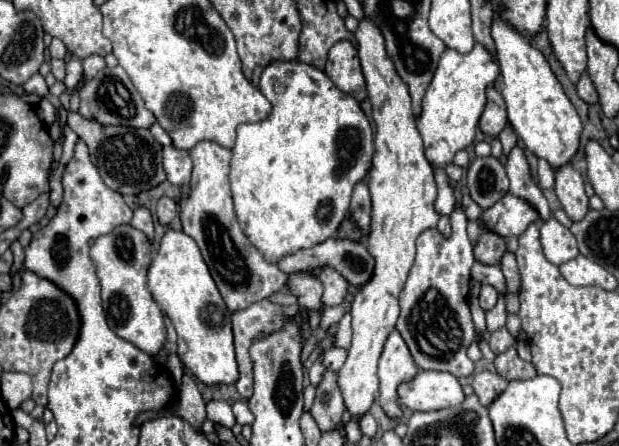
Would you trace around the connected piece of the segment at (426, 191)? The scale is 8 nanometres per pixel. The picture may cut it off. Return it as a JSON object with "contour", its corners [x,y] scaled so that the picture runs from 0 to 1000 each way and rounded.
{"contour":[[[588,40],[572,76],[575,76],[575,90],[578,90],[578,121],[582,121],[585,161],[588,161],[595,215],[598,215],[598,229],[601,229],[601,260],[604,260],[604,278],[607,278],[607,305],[604,305],[607,341],[604,341],[604,354],[601,354],[601,377],[595,386],[595,417],[598,417],[598,435],[601,435],[601,516],[598,516],[598,529],[591,538],[595,561],[607,583],[607,596],[604,596],[601,628],[595,628],[595,637],[588,637],[582,646],[582,655],[572,659],[572,677],[569,677],[569,695],[565,695],[569,700],[569,744],[572,744],[572,753],[569,753],[569,776],[562,785],[562,807],[556,812],[556,821],[546,834],[546,865],[549,865],[556,910],[565,928],[565,937],[582,946],[585,933],[604,906],[604,892],[611,888],[607,821],[611,821],[611,803],[617,794],[620,767],[624,767],[627,749],[637,740],[643,704],[646,704],[643,664],[646,664],[646,655],[653,646],[653,632],[659,623],[659,610],[669,592],[669,570],[672,570],[669,543],[685,516],[701,511],[711,484],[704,484],[704,471],[701,471],[701,448],[704,448],[701,386],[698,386],[695,363],[685,350],[682,309],[679,309],[679,296],[672,287],[672,269],[666,260],[659,193],[646,179],[633,135],[627,135],[627,121],[620,117],[620,85],[614,81],[614,67],[601,54],[601,45]]]}

